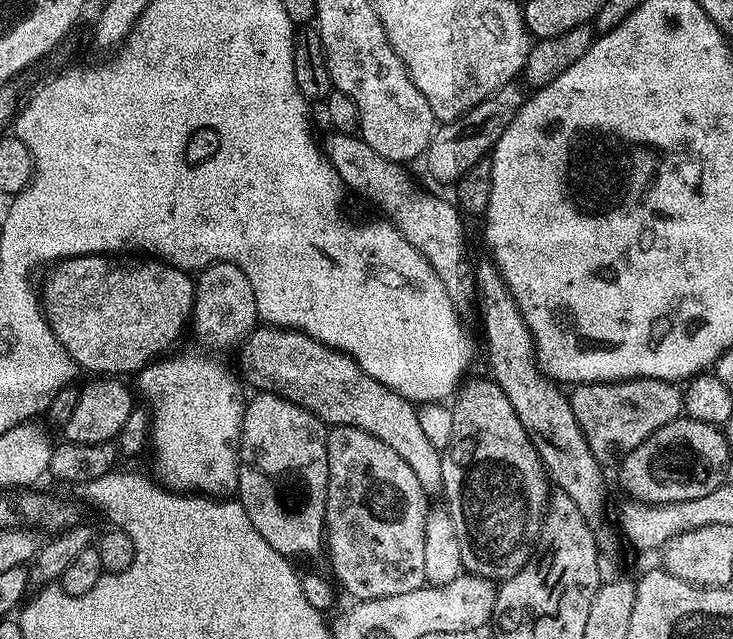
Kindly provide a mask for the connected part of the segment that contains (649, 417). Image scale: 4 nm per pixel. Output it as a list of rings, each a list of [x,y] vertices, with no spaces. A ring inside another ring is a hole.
[[[617,380],[606,384],[577,384],[571,389],[570,399],[574,418],[578,418],[578,426],[582,426],[582,434],[601,465],[615,465],[626,454],[630,454],[654,430],[666,426],[666,422],[677,420],[684,412],[684,393],[675,383],[667,380]]]

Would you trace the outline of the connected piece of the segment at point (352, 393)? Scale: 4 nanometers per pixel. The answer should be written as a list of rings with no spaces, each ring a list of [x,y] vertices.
[[[275,326],[254,327],[242,347],[238,372],[248,388],[278,394],[314,413],[325,425],[350,426],[374,434],[374,438],[386,442],[386,446],[390,446],[390,450],[418,474],[418,482],[422,482],[425,492],[441,491],[445,457],[441,449],[435,448],[426,438],[418,422],[417,405],[370,378],[351,356],[310,338],[305,332]]]

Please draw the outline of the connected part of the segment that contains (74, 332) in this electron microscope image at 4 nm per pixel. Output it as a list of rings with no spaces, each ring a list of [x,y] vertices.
[[[101,254],[99,256],[74,256],[71,260],[63,261],[56,270],[57,272],[49,278],[46,284],[46,294],[44,293],[45,315],[48,317],[48,321],[58,338],[58,342],[62,342],[66,354],[70,354],[70,358],[76,363],[77,369],[84,371],[85,368],[86,371],[92,372],[88,374],[107,374],[112,378],[124,374],[120,372],[139,374],[145,367],[167,353],[164,351],[183,334],[184,327],[187,326],[188,328],[190,321],[193,319],[196,290],[193,277],[180,268],[165,264],[162,260],[155,258],[113,258],[108,254]]]

